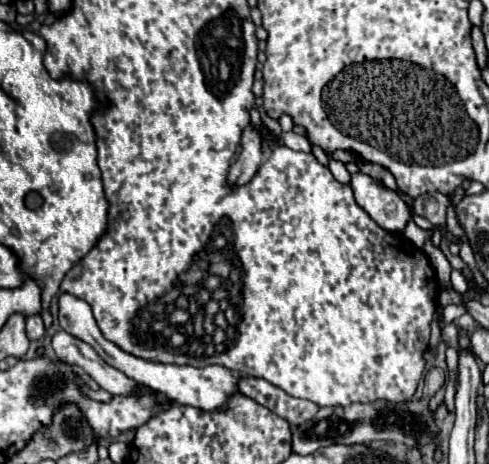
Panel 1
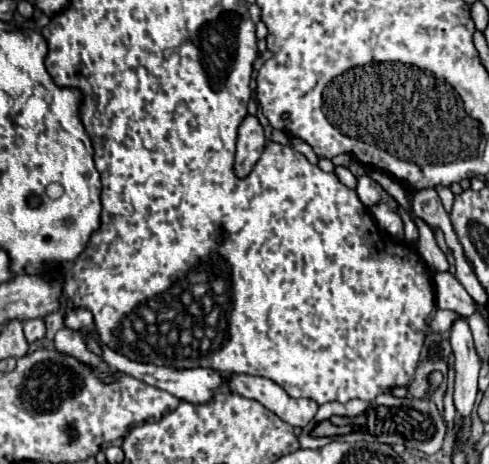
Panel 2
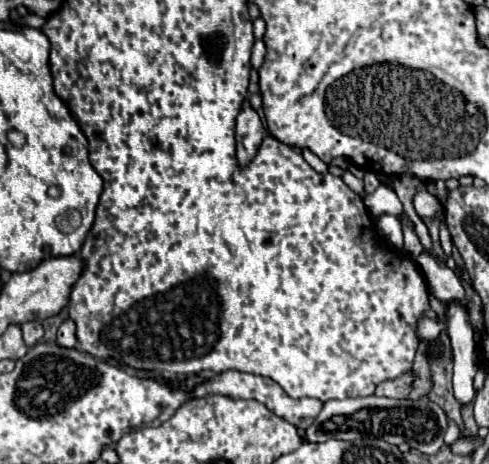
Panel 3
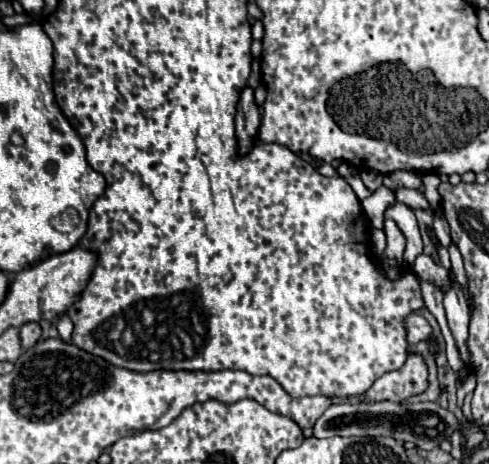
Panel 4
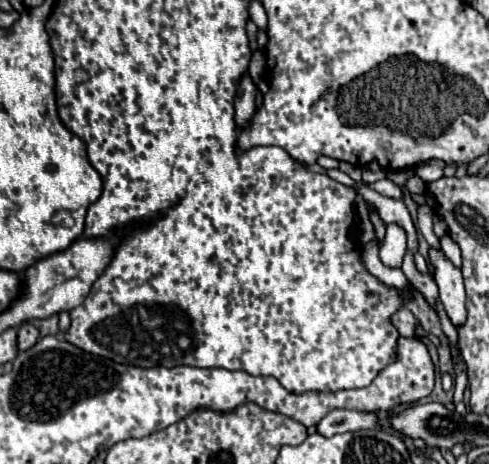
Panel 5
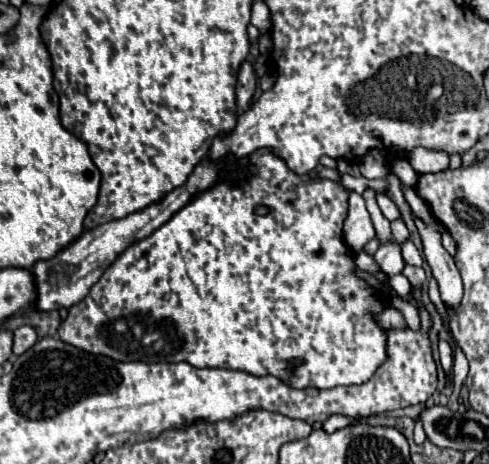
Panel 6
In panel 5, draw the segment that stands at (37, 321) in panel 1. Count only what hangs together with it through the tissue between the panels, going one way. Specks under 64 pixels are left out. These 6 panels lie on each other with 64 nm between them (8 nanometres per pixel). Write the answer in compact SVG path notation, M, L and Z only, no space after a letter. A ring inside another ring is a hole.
M22 324L18 328L18 348L20 350L28 350L32 348L32 344L36 344L36 340L40 338L40 332L34 324Z

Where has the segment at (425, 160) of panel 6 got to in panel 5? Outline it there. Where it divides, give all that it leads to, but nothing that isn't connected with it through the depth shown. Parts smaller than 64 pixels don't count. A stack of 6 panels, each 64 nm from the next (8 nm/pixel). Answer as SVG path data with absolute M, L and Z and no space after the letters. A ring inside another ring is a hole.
M430 160L430 164L424 162L424 164L416 166L414 172L416 172L416 174L418 174L426 184L430 184L430 182L436 182L436 180L442 178L442 170L444 170L444 162Z

